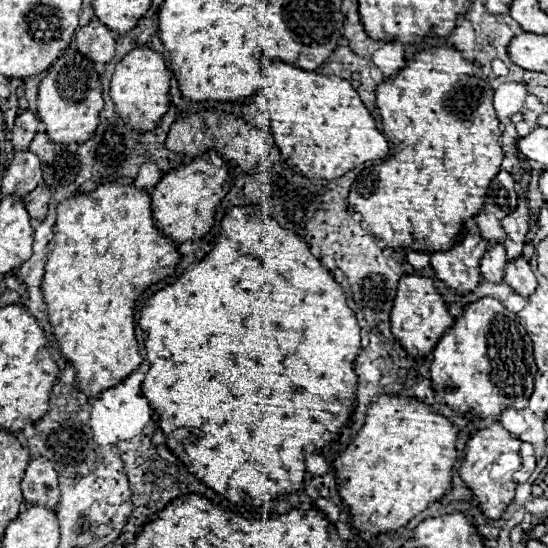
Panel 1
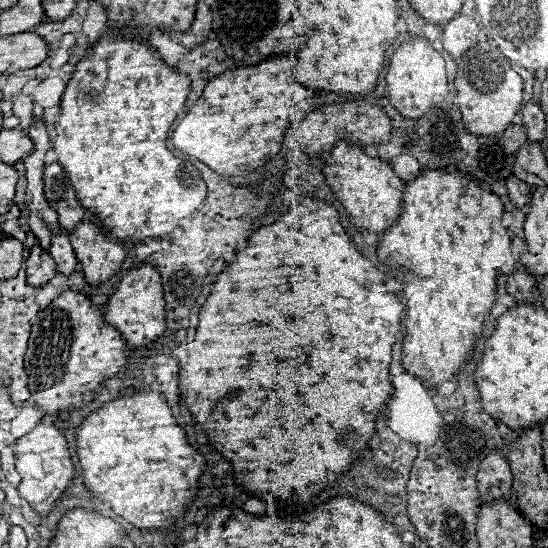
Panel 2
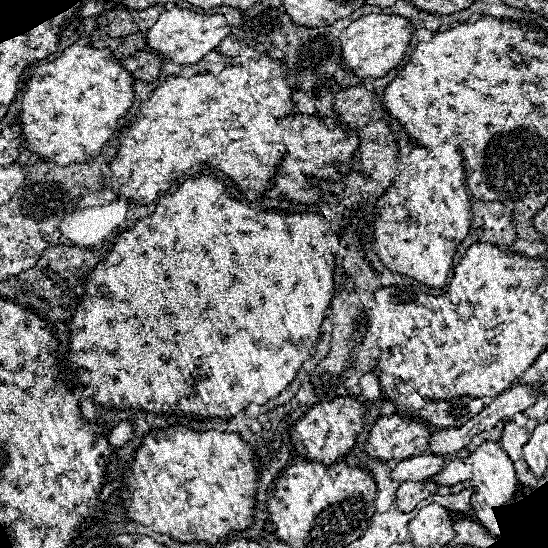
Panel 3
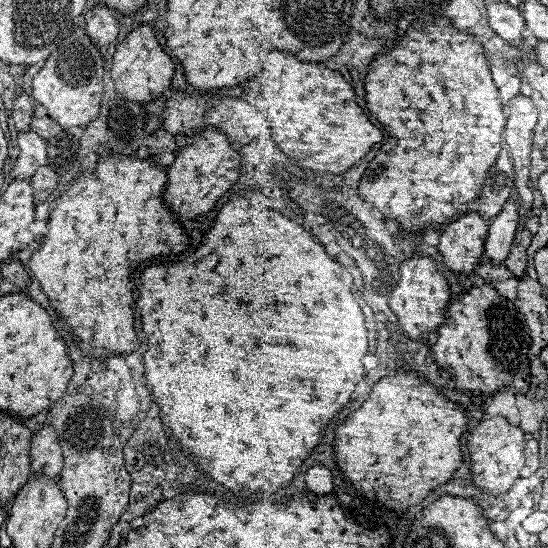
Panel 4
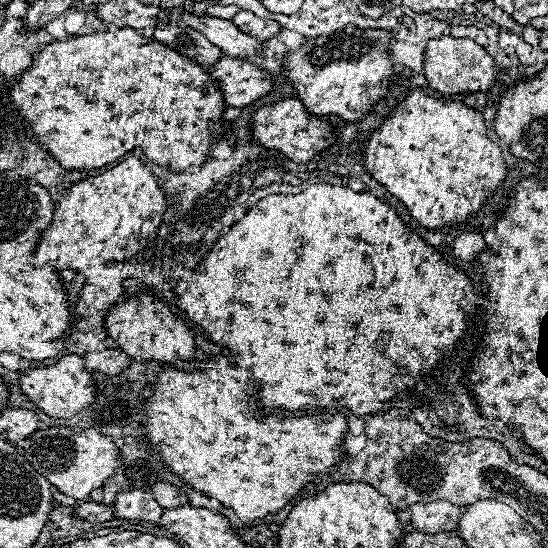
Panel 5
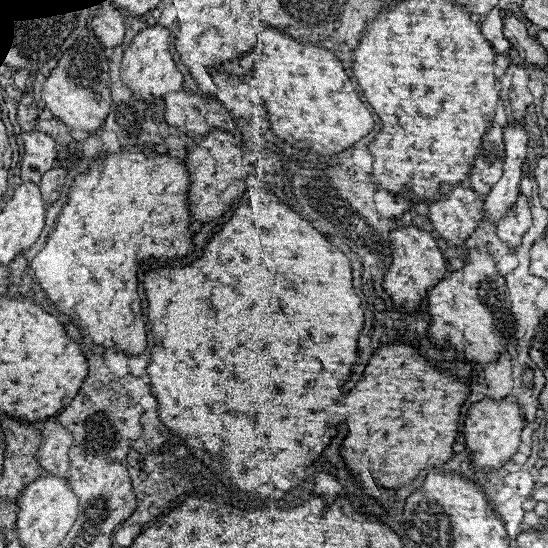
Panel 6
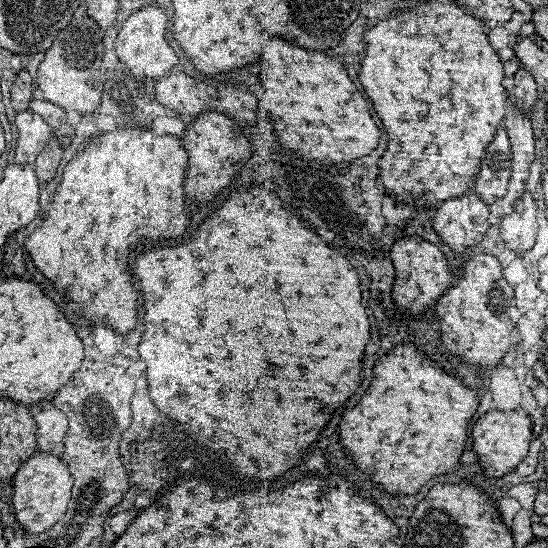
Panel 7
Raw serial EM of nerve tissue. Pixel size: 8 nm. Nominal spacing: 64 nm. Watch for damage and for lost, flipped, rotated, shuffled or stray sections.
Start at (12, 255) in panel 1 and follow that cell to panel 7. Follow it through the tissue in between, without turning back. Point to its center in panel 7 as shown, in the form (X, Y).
(13, 206)

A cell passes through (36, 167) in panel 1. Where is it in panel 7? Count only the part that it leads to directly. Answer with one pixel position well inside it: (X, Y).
(34, 131)

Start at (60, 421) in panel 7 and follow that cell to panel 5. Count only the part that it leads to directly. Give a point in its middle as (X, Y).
(441, 515)

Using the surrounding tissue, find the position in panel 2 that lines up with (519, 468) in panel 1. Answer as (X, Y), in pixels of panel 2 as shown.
(17, 471)

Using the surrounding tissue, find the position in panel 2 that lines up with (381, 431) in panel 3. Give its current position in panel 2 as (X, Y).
(110, 256)

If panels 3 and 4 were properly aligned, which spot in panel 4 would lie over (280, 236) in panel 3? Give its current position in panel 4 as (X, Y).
(229, 248)

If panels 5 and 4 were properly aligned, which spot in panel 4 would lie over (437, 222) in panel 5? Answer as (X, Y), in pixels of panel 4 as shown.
(340, 444)

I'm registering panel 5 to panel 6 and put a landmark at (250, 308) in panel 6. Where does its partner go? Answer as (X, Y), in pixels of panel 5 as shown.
(279, 305)

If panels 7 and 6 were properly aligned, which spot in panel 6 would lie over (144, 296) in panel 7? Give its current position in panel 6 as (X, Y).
(150, 310)

